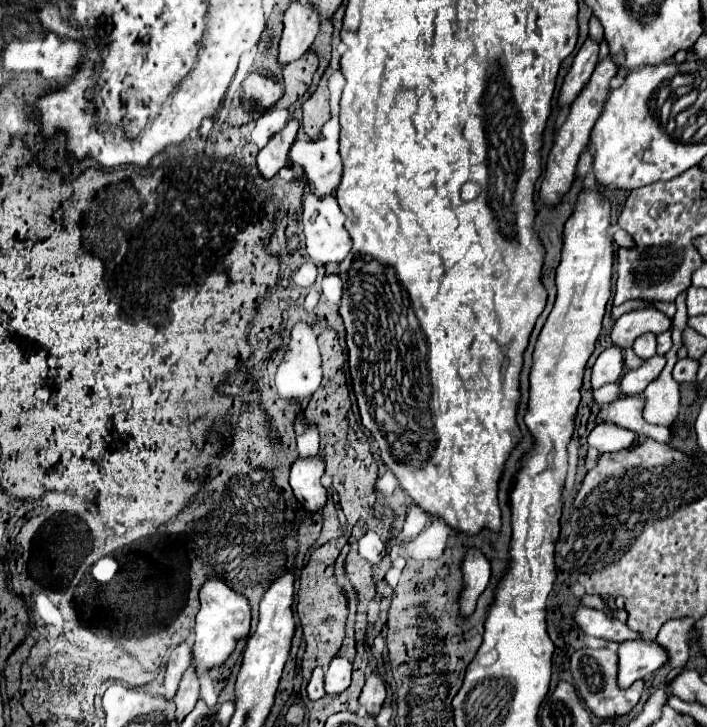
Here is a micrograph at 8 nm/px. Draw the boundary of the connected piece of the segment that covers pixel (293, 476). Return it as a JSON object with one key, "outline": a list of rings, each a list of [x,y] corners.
{"outline":[[[318,455],[306,459],[300,457],[290,469],[290,485],[294,489],[294,495],[310,513],[322,511],[322,507],[326,505],[326,489],[320,483],[322,473],[324,459]]]}

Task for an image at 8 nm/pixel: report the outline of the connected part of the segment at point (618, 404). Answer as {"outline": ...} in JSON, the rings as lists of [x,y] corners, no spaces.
{"outline":[[[642,395],[622,397],[602,407],[600,419],[606,423],[620,423],[622,427],[628,427],[630,431],[642,433],[642,407],[644,407]]]}

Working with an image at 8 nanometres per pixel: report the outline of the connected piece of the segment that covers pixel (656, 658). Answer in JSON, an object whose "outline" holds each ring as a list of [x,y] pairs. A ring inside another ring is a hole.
{"outline":[[[624,641],[618,649],[618,683],[630,687],[636,679],[644,679],[668,663],[668,653],[654,641]]]}

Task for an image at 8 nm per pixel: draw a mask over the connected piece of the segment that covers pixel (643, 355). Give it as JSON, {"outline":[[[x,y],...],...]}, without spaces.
{"outline":[[[644,333],[634,341],[634,353],[640,359],[650,359],[656,355],[656,335],[654,333]]]}

